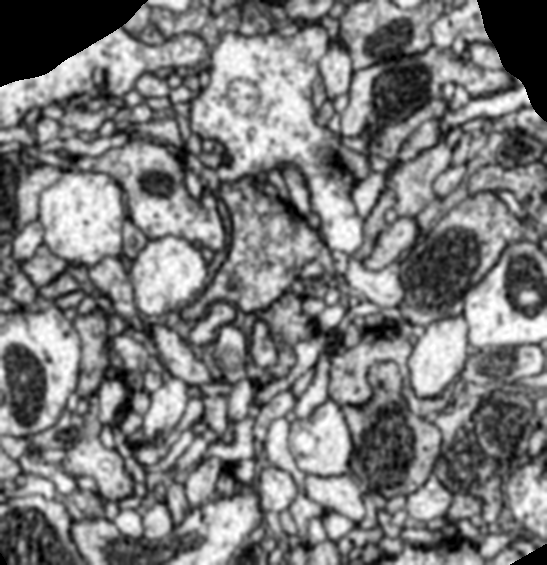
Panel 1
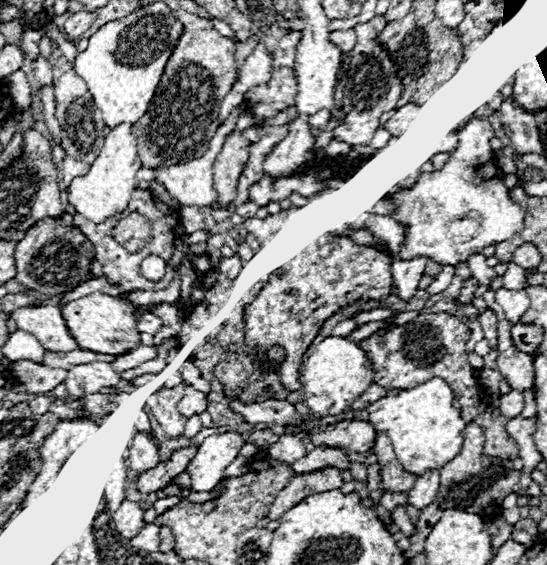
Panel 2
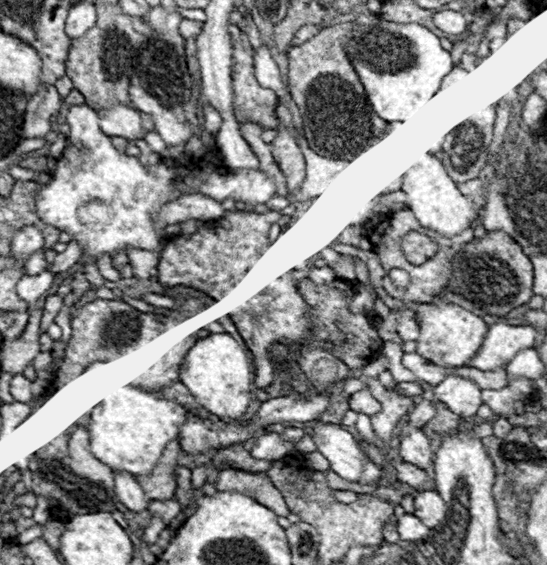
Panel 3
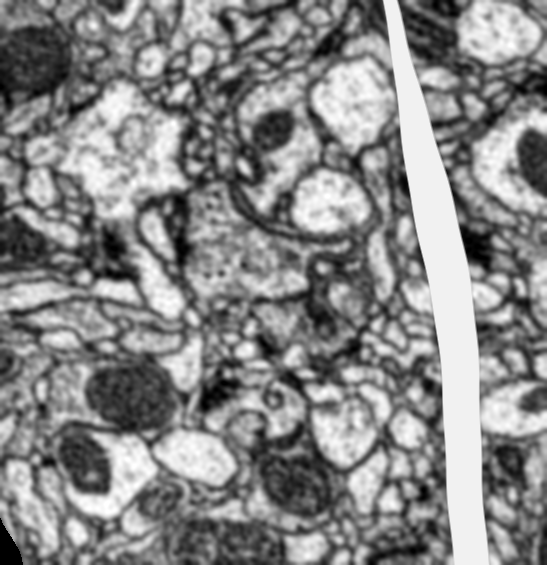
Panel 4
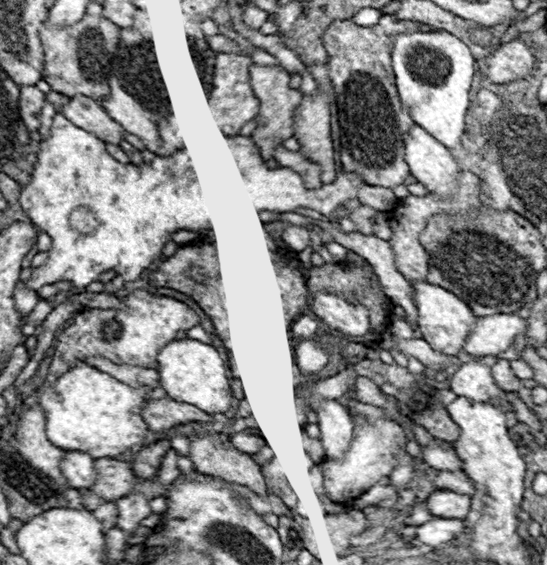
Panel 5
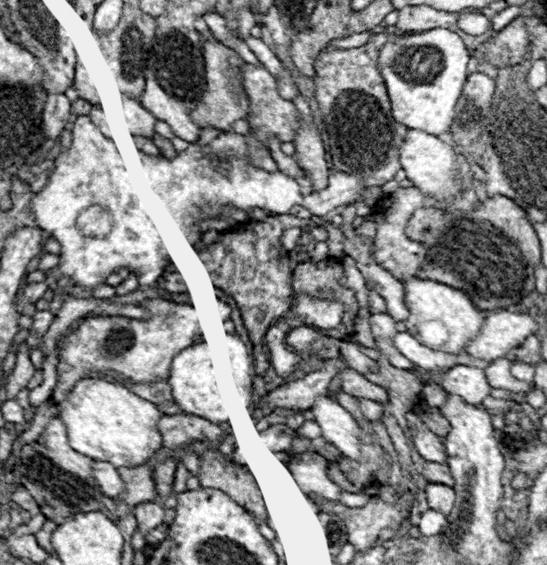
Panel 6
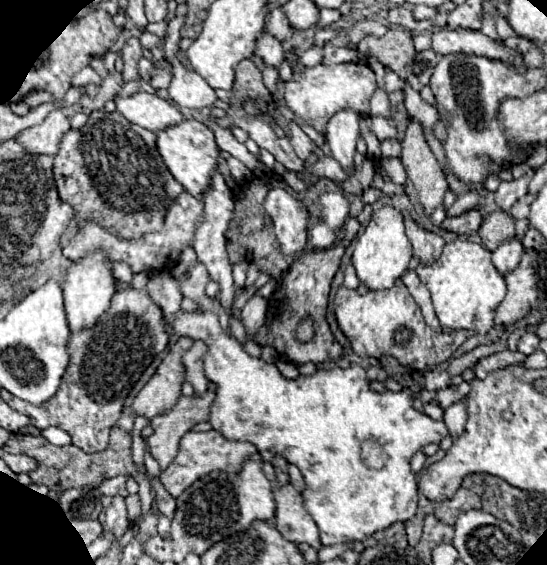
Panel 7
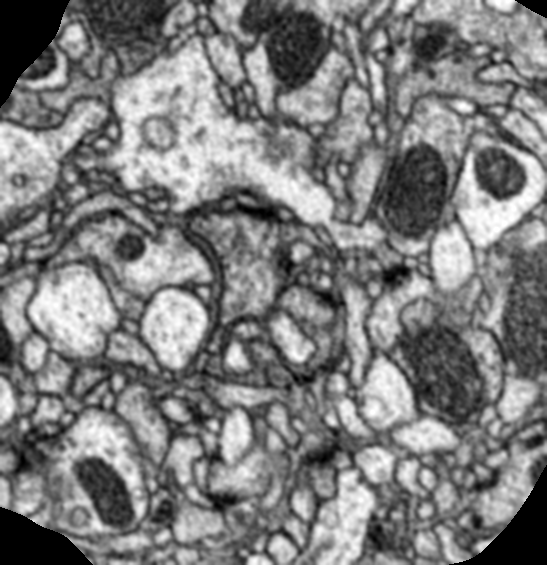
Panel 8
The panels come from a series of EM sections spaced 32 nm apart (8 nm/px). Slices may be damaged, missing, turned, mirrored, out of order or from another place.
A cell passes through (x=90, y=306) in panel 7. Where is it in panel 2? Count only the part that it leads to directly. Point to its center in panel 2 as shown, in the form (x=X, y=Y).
(x=108, y=188)

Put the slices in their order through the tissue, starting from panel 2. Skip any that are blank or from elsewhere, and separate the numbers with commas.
2, 3, 4, 1, 6, 8, 5, 7

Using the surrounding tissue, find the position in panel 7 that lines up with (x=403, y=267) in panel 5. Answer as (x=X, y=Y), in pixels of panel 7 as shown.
(x=198, y=213)

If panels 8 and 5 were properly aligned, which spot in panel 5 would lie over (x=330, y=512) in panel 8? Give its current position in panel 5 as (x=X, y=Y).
(x=469, y=447)

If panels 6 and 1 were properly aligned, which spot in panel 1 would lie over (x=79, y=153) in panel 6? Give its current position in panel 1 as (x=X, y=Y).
(x=291, y=45)

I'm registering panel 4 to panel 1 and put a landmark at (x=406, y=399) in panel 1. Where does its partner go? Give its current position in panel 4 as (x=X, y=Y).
(x=245, y=462)

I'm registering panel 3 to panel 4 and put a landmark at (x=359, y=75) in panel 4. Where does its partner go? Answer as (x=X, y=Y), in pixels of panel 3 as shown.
(x=106, y=436)

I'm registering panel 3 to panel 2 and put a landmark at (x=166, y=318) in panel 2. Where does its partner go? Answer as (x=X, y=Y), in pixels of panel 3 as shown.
(x=393, y=324)

